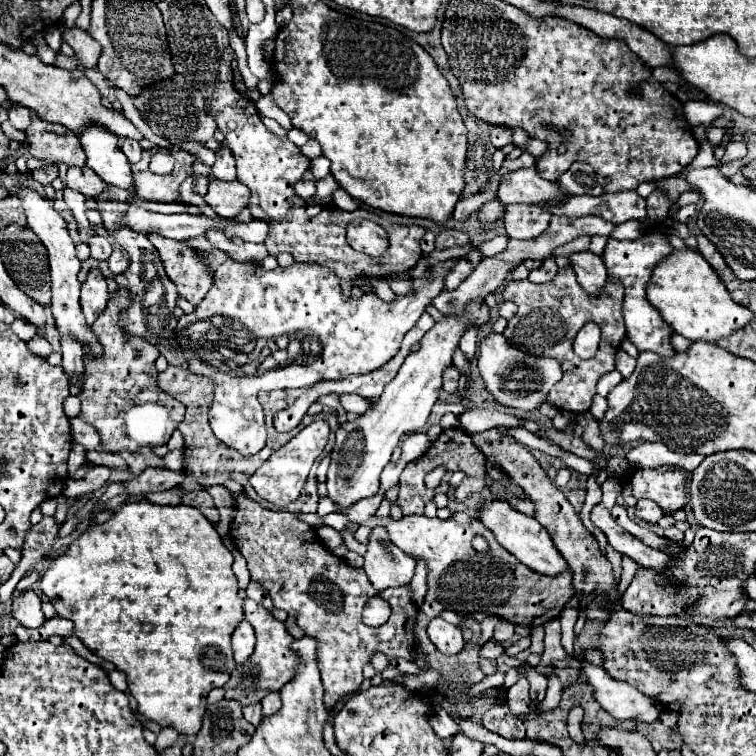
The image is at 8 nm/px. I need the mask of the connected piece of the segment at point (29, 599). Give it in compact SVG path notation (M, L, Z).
M28 589L22 595L14 597L12 601L12 617L22 625L22 627L42 627L44 625L44 613L42 613L42 601L40 597Z

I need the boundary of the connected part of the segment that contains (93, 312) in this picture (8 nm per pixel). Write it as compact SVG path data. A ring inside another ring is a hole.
M92 269L88 279L82 283L82 293L80 293L80 305L86 317L86 323L92 325L98 319L98 315L104 311L106 303L108 303L106 279L98 269Z

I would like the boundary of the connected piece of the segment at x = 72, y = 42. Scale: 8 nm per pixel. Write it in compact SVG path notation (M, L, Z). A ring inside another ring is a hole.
M76 27L66 29L62 37L74 49L82 69L96 69L96 63L100 57L100 43L96 43L86 31L80 31Z

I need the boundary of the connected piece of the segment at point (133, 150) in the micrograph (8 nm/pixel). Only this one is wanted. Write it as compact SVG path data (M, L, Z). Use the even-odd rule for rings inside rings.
M124 139L124 141L120 143L120 149L122 149L122 153L128 157L130 163L136 163L136 161L142 157L142 149L140 149L138 141L134 141L134 139Z

